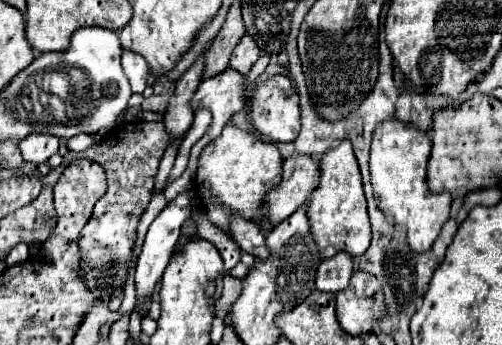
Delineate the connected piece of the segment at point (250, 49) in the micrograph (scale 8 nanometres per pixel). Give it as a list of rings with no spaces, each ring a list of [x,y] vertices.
[[[242,36],[242,40],[238,42],[238,46],[236,46],[234,52],[232,52],[230,68],[238,70],[240,74],[248,74],[250,66],[258,60],[258,56],[260,56],[260,50],[258,50],[254,38],[246,38],[246,36]]]

